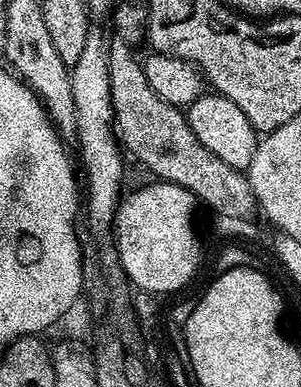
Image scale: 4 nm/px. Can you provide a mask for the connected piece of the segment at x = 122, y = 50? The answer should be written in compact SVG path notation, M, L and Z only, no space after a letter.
M113 36L108 39L107 53L109 55L107 72L109 73L109 87L111 88L111 100L113 101L113 120L119 135L119 141L128 153L130 150L153 173L152 177L154 179L169 182L169 176L179 176L181 174L179 164L185 164L185 160L187 160L187 164L191 164L191 168L195 168L191 160L211 160L211 158L214 158L215 152L203 148L203 144L199 144L195 132L191 132L186 111L180 106L167 104L167 100L155 96L151 84L147 84L142 59L133 55L136 54L134 47Z

